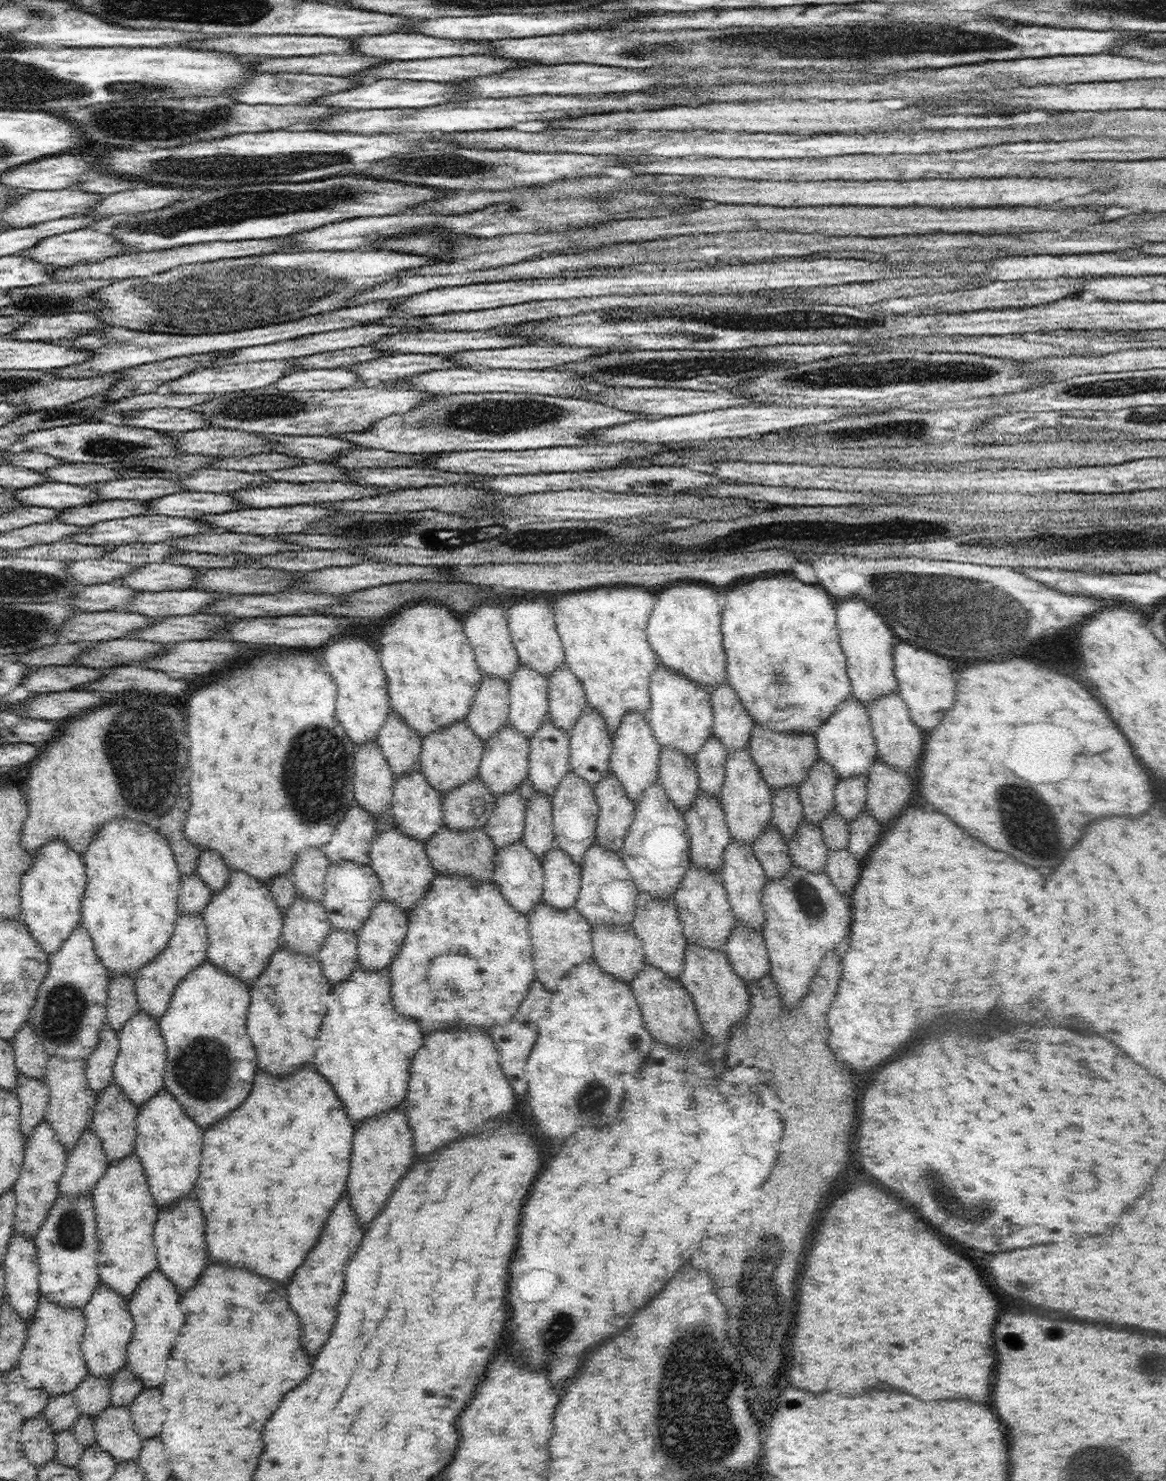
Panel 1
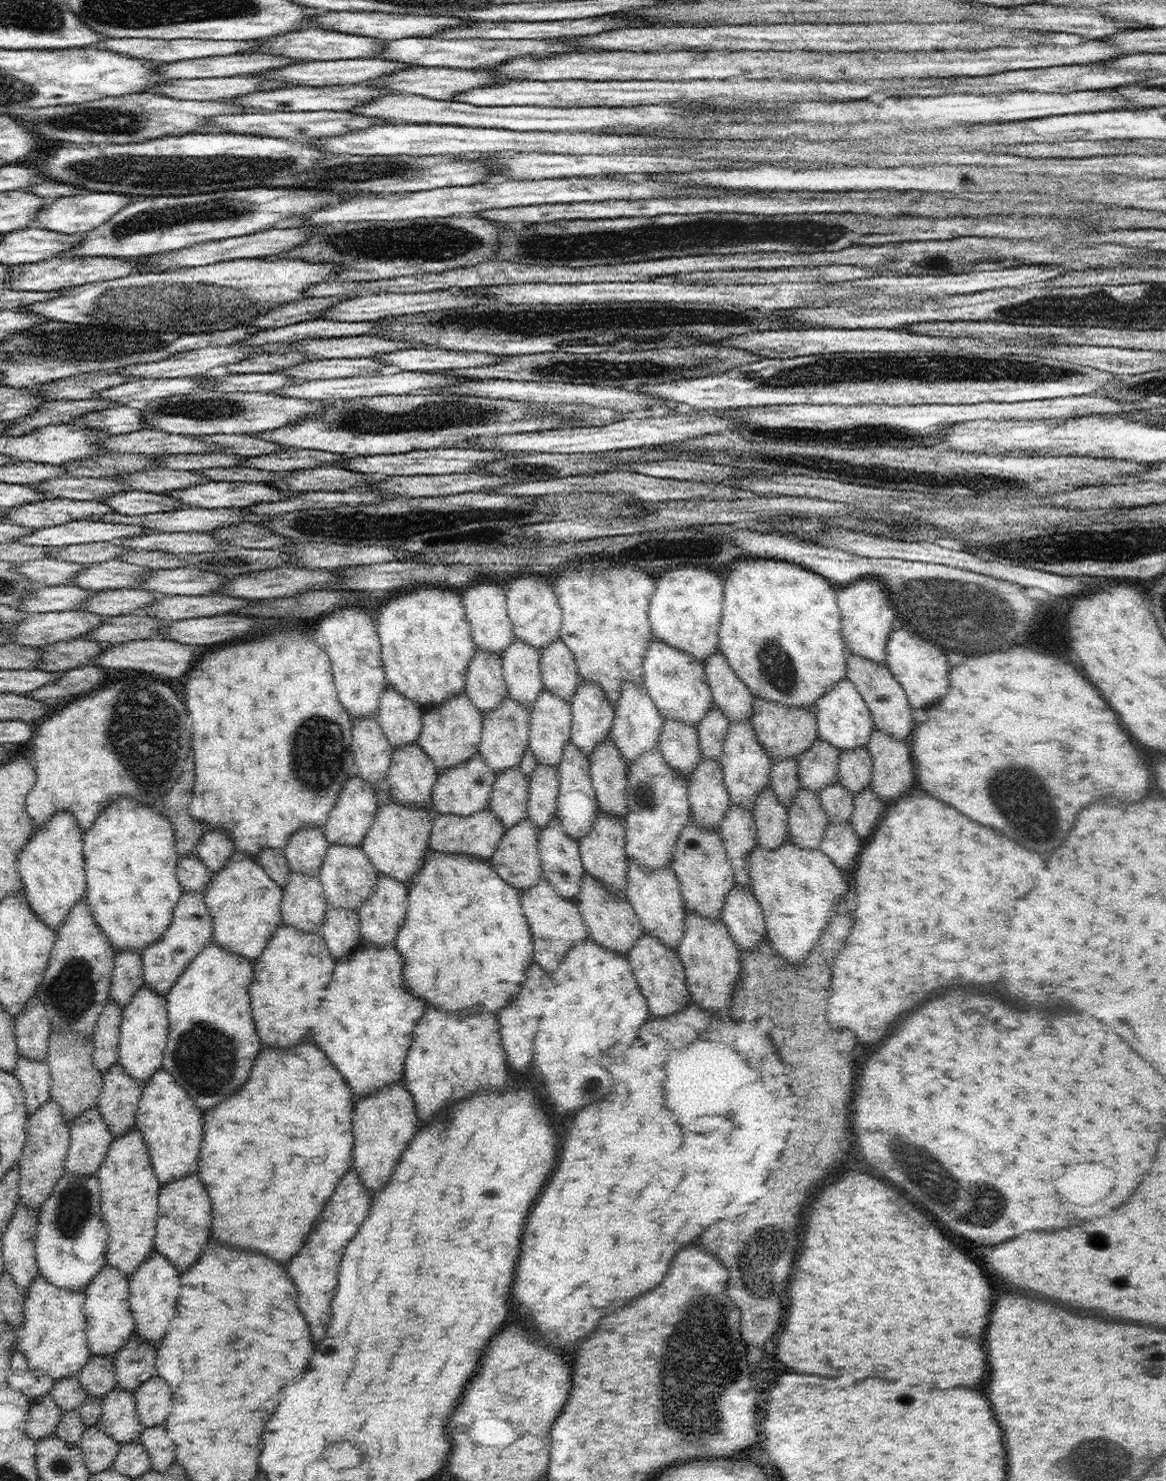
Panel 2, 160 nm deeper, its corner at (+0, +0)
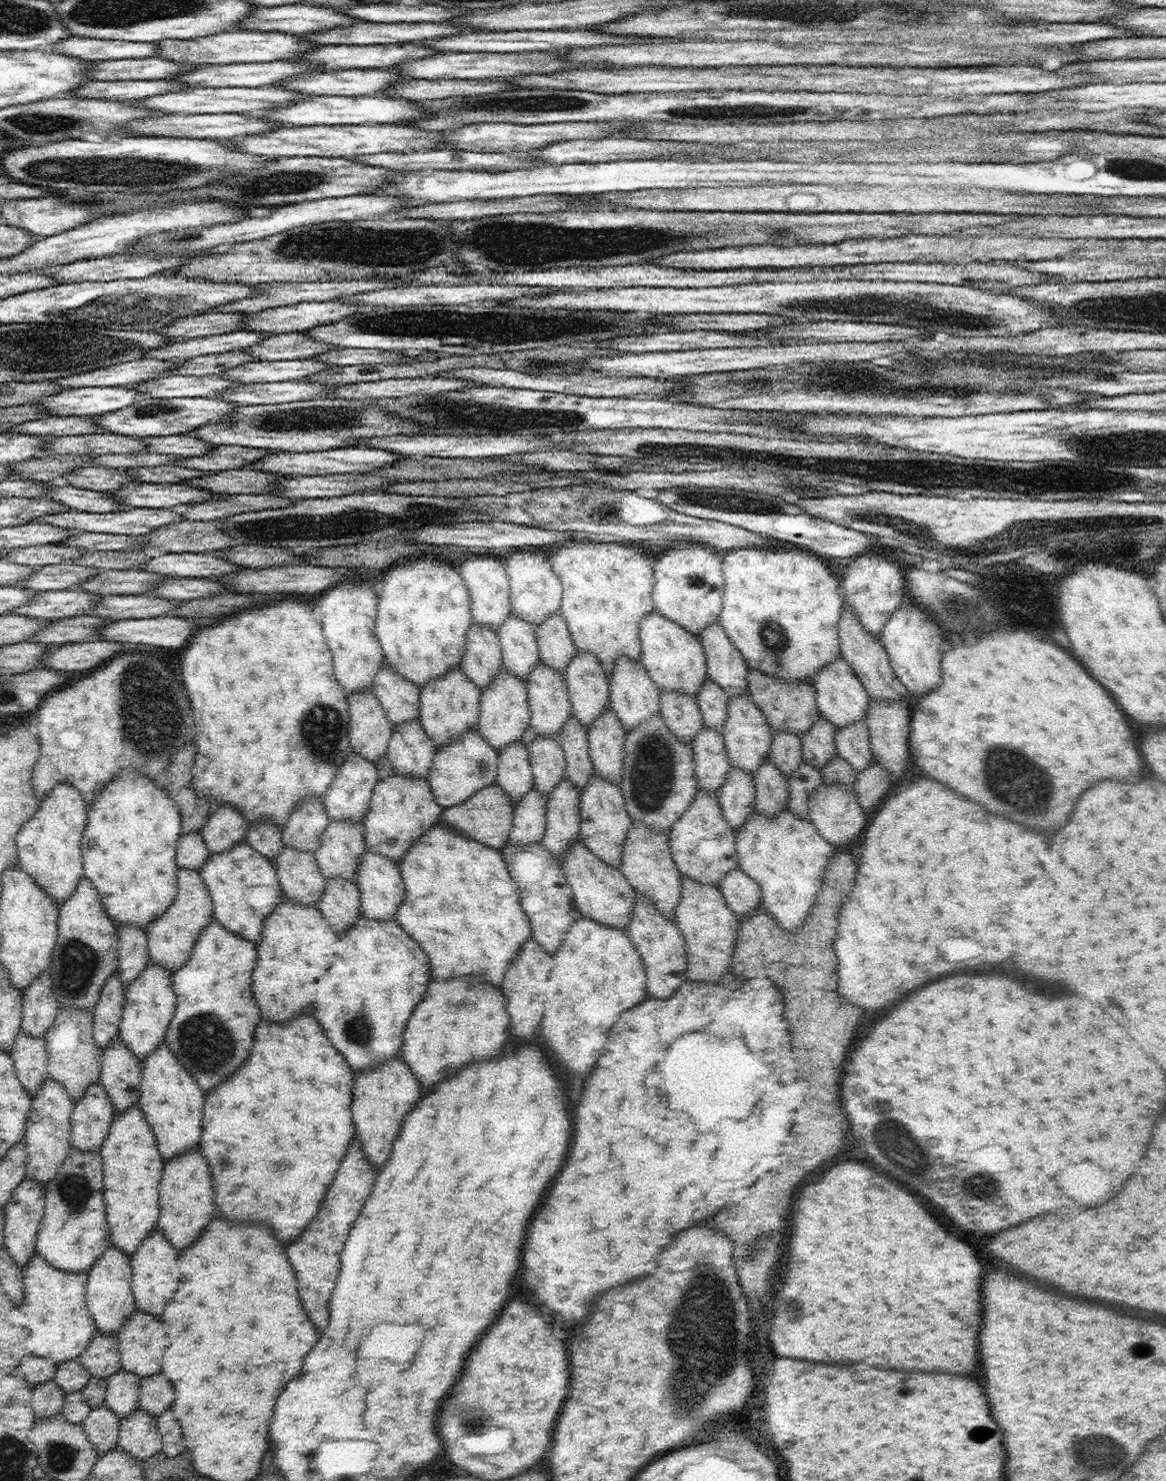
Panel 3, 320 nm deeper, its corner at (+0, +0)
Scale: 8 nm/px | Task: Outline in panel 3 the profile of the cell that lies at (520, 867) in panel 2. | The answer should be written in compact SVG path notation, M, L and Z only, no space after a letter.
M533 786L515 806L512 832L509 834L508 843L531 845L543 839L547 827L549 797L538 794L534 789Z

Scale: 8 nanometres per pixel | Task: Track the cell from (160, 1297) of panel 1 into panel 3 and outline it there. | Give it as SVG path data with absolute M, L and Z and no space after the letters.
M158 1226L151 1230L131 1254L131 1273L132 1294L135 1296L137 1308L160 1316L168 1306L168 1300L176 1292L176 1286L180 1282L180 1270L178 1270L178 1250L166 1240L165 1234Z

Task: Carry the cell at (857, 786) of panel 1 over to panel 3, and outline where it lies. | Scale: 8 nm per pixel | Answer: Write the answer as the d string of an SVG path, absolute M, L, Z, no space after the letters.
M862 719L837 729L835 747L837 753L845 758L854 767L854 770L857 772L864 770L873 759L867 722Z

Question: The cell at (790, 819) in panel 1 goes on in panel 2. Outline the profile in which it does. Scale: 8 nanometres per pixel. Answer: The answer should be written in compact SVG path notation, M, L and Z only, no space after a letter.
M794 757L776 759L775 763L771 766L769 786L772 787L772 792L776 794L778 800L786 808L789 808L796 792L800 788L797 772L798 761Z

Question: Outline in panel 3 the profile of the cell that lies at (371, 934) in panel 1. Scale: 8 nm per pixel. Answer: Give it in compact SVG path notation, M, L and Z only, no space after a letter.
M367 850L357 866L355 880L361 892L361 912L366 918L384 922L395 918L398 907L402 904L405 886L399 869L399 863L386 855Z

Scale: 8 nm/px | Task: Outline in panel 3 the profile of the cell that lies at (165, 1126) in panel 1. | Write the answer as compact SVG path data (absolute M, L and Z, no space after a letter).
M166 1041L148 1055L143 1062L141 1072L141 1095L139 1105L156 1135L158 1148L166 1164L174 1156L190 1150L198 1144L202 1136L202 1112L204 1112L204 1094L198 1082L178 1062L176 1055L169 1049Z

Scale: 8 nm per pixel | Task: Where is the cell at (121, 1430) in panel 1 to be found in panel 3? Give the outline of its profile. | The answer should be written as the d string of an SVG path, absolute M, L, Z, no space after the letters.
M121 1368L106 1379L107 1389L103 1404L110 1407L122 1420L139 1406L141 1378Z

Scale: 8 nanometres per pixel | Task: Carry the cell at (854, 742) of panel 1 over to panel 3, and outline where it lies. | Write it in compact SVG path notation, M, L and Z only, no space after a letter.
M840 655L831 663L824 665L814 676L813 685L816 691L816 702L820 717L827 718L838 729L854 724L859 720L866 720L867 706L871 698L865 686L859 681L854 669Z

